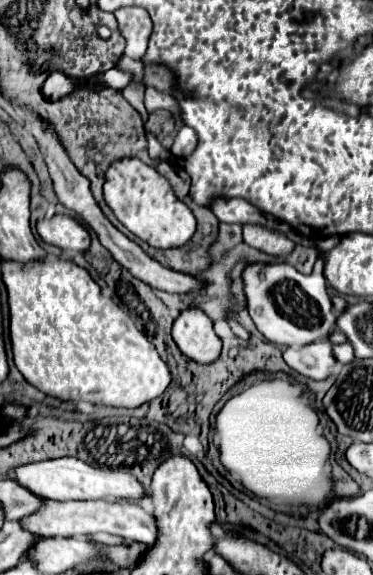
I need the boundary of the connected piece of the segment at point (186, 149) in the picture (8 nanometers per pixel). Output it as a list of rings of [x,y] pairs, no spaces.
[[[180,127],[178,133],[176,133],[176,137],[174,137],[174,143],[170,147],[170,153],[174,157],[182,159],[182,157],[186,157],[186,155],[190,155],[194,151],[196,143],[198,143],[196,133],[190,127]]]

